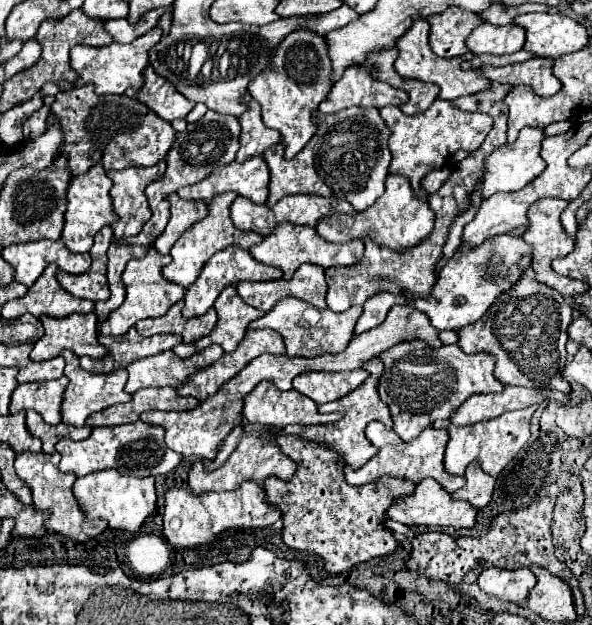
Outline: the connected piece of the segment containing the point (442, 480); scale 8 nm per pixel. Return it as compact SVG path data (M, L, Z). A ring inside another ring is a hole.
M374 421L374 423L370 423L366 427L366 437L368 437L368 441L374 447L378 447L378 453L363 465L362 469L358 469L358 471L352 471L351 467L345 466L344 475L346 475L346 483L352 485L352 487L360 487L360 485L378 481L384 475L398 477L398 479L404 479L406 477L406 481L410 481L414 485L420 483L426 477L432 477L448 493L454 493L454 491L458 491L464 485L464 477L446 475L446 471L442 467L442 455L444 455L444 449L446 449L446 431L444 429L432 429L432 427L428 427L426 431L422 431L410 443L402 443L402 439L398 439L396 431L386 429L382 423Z

